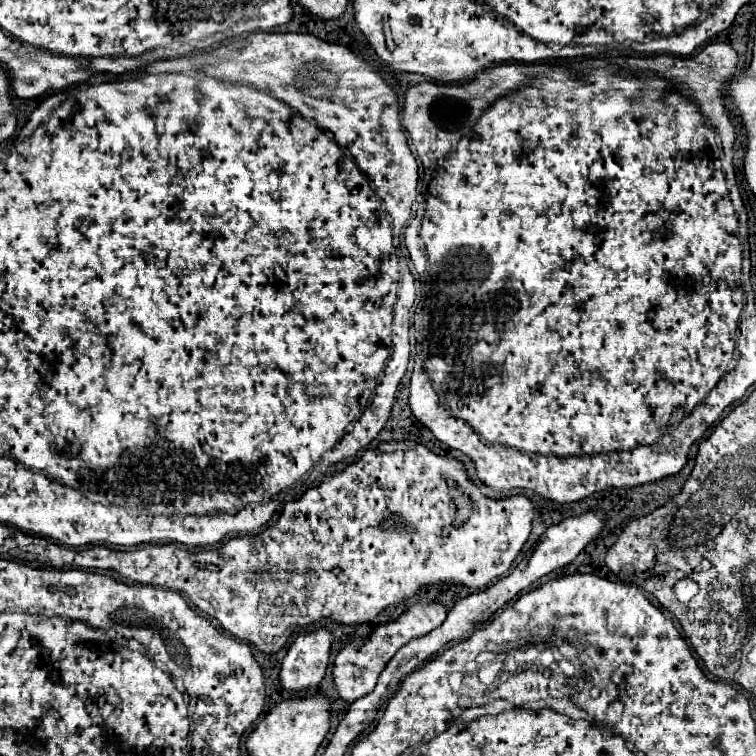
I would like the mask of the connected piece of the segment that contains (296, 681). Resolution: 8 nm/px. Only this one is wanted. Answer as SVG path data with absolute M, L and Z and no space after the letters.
M326 629L296 637L282 661L282 689L288 693L302 693L318 687L328 667L330 645L332 635Z

